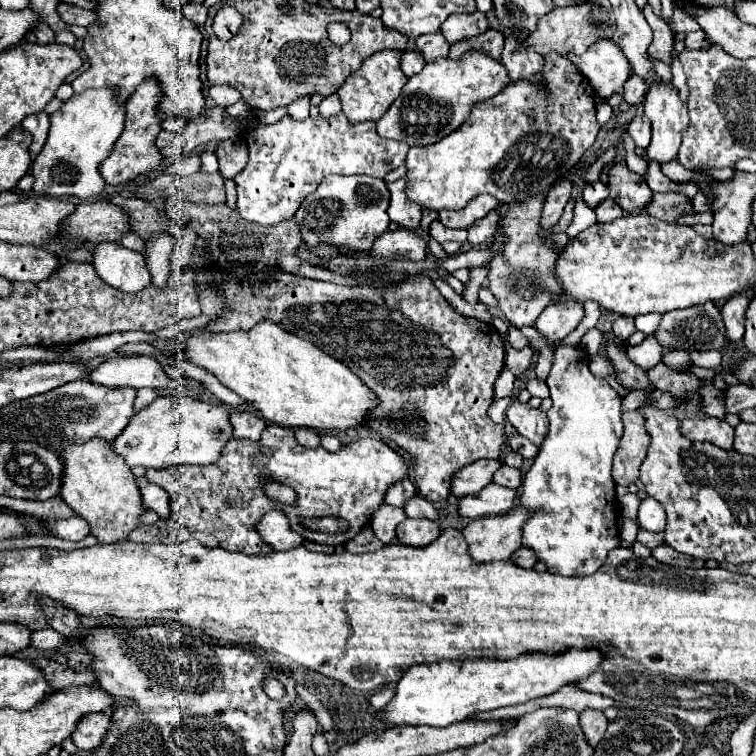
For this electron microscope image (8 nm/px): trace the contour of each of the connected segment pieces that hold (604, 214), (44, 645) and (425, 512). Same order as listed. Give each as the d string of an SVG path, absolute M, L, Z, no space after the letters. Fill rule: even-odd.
M606 199L602 201L602 205L596 207L596 217L598 217L598 223L610 223L614 221L616 217L620 217L624 211L618 207L618 203L614 199Z
M52 627L46 629L46 631L32 633L32 647L36 647L36 649L60 649L66 643L68 643L66 637L56 633Z
M420 495L410 499L410 503L404 507L404 511L406 511L406 515L410 519L430 519L430 521L438 521L440 519L436 507L430 501L422 499Z

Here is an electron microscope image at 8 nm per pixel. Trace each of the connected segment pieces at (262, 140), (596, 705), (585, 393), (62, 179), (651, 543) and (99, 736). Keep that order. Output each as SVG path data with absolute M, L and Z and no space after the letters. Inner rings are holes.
M342 113L332 117L332 119L308 117L304 121L294 121L286 115L274 125L256 127L254 131L246 133L244 139L248 143L250 161L248 161L246 169L240 175L234 177L236 191L238 191L238 213L244 219L254 221L254 223L264 225L264 227L292 219L294 213L298 211L300 203L312 191L316 191L316 187L322 183L322 179L328 177L330 173L336 173L336 175L370 175L370 177L384 179L386 173L394 171L396 167L400 167L406 161L406 153L410 149L402 141L380 137L376 133L374 121L362 121L362 123L352 125L352 123L348 123L348 119Z
M576 685L570 687L562 687L556 693L548 695L548 697L540 697L534 701L528 701L524 705L514 705L514 707L504 707L504 709L496 709L484 715L478 715L478 719L506 719L506 717L518 717L530 711L536 711L540 707L566 707L566 709L574 709L574 711L582 711L582 709L598 709L604 711L606 707L612 707L612 699L606 695L598 695L598 693L590 693L590 691L582 691Z
M556 347L554 365L546 385L550 387L550 397L554 401L548 411L550 431L522 483L522 495L518 503L530 513L522 527L522 545L536 553L536 559L546 565L548 573L586 577L596 573L604 565L608 551L620 545L620 509L616 501L616 483L612 479L612 461L624 433L620 415L622 399L606 379L596 379L590 373L586 353L580 347Z
M90 89L68 99L62 109L50 115L48 141L32 163L34 193L46 197L78 197L80 201L100 197L104 179L98 173L98 165L110 155L122 135L124 115L124 103L118 103L116 91L110 89Z
M640 529L636 541L642 541L646 547L654 549L654 547L658 547L658 545L664 545L664 535L662 535L662 533L648 533L646 529Z
M86 715L78 725L78 731L74 731L72 741L80 751L94 751L104 741L108 729L110 715Z

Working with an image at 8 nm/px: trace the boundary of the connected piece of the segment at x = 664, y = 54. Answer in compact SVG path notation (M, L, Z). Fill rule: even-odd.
M650 5L644 7L644 17L648 21L648 25L652 27L652 33L654 33L654 39L652 39L652 45L650 45L650 55L666 65L672 65L672 59L674 59L674 35L670 31L670 27L664 23L664 19L656 17L652 11L650 11Z

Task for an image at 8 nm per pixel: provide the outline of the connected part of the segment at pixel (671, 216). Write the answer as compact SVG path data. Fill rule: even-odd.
M654 193L654 203L650 203L650 215L664 221L664 223L670 223L670 225L676 225L680 221L680 217L684 215L696 215L696 209L692 205L692 199L682 195L682 193Z

